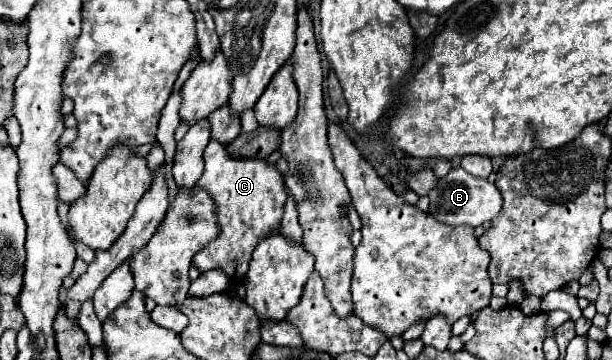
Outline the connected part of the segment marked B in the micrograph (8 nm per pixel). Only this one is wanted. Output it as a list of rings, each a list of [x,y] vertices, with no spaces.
[[[463,167],[451,169],[443,179],[437,181],[437,189],[429,191],[429,215],[433,215],[437,221],[457,227],[457,225],[483,225],[485,221],[491,221],[499,211],[501,211],[501,193],[499,189],[489,183],[487,179],[479,179],[473,177],[471,173],[467,173]]]

